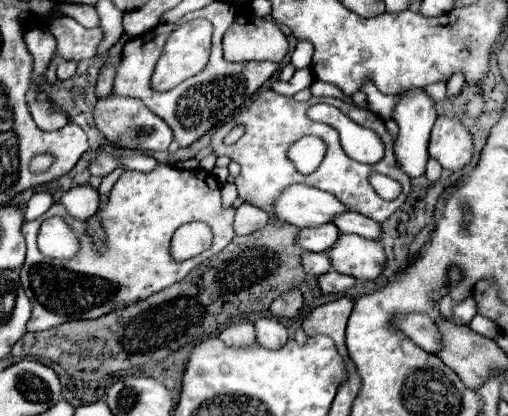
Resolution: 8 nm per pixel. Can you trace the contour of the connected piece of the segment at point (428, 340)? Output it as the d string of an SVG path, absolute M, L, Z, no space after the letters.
M408 314L408 316L398 318L396 324L410 340L414 340L426 352L436 354L442 348L440 330L438 330L436 320L432 320L432 316L428 316L428 314Z

